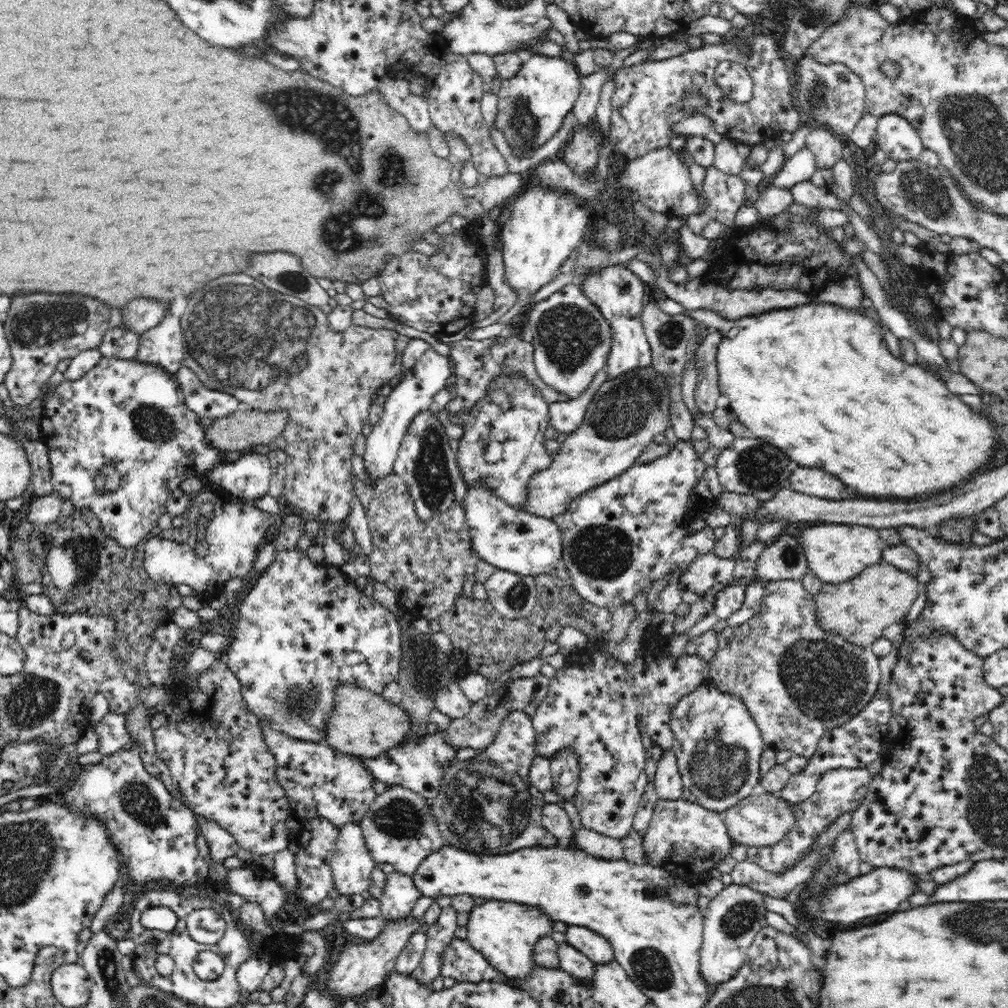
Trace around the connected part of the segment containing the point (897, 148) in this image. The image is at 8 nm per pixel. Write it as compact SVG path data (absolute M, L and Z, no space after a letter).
M896 113L879 116L875 133L880 150L897 162L918 159L924 149L918 131L906 118Z

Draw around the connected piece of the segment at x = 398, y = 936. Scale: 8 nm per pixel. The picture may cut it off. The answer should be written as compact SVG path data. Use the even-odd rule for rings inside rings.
M412 915L400 920L387 920L384 930L373 940L359 941L344 948L332 963L329 987L326 990L334 989L336 999L342 1002L348 999L355 1000L366 990L380 986L382 980L386 978L386 974L388 975L390 971L394 970L399 952L408 945L409 939L421 928L421 922Z

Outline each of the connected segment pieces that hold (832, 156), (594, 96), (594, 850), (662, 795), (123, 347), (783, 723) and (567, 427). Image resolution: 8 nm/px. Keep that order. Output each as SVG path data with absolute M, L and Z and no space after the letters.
M813 125L806 136L806 146L816 155L816 164L820 168L832 168L846 152L844 138L817 125Z
M596 68L591 74L581 75L581 91L575 100L573 110L578 123L593 122L596 114L596 105L600 100L602 84L611 76L610 68Z
M581 828L575 831L576 841L582 851L604 861L624 861L624 849L618 839Z
M673 750L658 758L654 777L654 788L660 799L678 800L682 796L683 782Z
M110 327L100 344L101 358L121 358L122 360L135 360L138 356L140 335L128 327Z
M769 581L765 584L763 599L761 600L757 613L748 622L735 627L726 626L725 629L717 633L719 644L716 652L709 660L709 683L713 684L720 692L728 693L741 700L761 730L763 751L759 760L759 781L762 781L763 776L776 764L774 754L778 750L790 750L794 755L809 759L813 755L813 752L816 752L817 744L824 736L824 733L831 728L839 727L841 724L848 722L853 716L856 716L878 690L878 684L882 680L882 672L880 672L878 663L879 659L873 653L870 646L861 647L860 645L852 644L844 639L844 637L837 635L836 632L824 629L818 620L820 620L820 617L818 617L818 605L814 601L814 595L804 589L802 581Z
M606 369L600 370L596 374L595 382L583 396L580 396L577 400L559 401L549 404L551 427L566 435L574 433L584 422L592 402L592 396L602 384L609 380L610 377L606 374Z

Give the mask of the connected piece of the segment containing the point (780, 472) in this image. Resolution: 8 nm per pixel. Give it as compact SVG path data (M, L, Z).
M750 435L735 437L730 448L718 453L720 457L715 469L719 482L726 491L752 495L758 500L766 501L776 498L776 492L791 488L790 476L792 476L794 465L780 448L769 442Z

